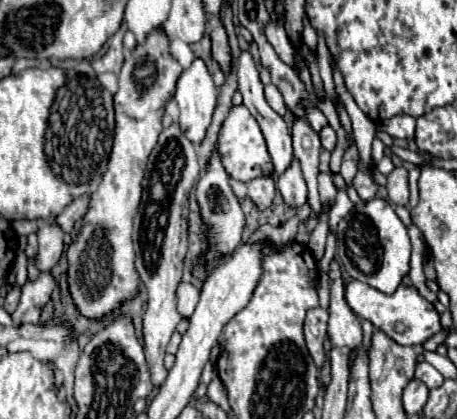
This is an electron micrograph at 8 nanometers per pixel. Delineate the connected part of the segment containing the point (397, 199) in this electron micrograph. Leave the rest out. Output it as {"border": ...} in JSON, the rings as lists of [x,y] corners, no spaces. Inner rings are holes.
{"border":[[[395,168],[387,176],[387,192],[395,206],[409,206],[409,186],[407,186],[407,170]]]}

